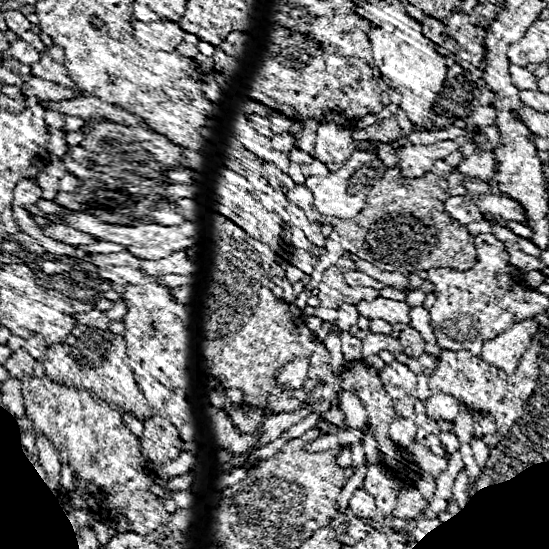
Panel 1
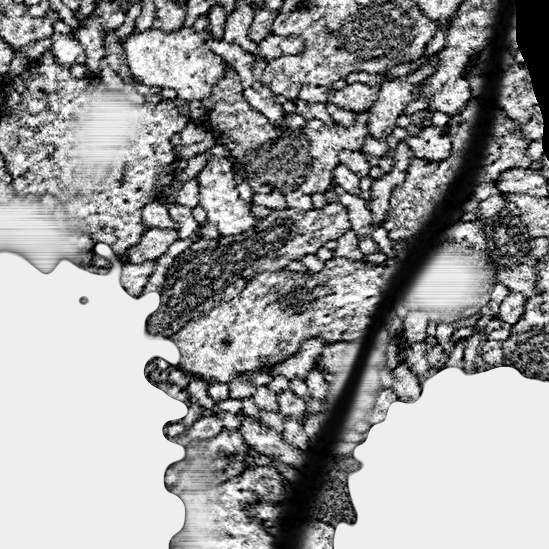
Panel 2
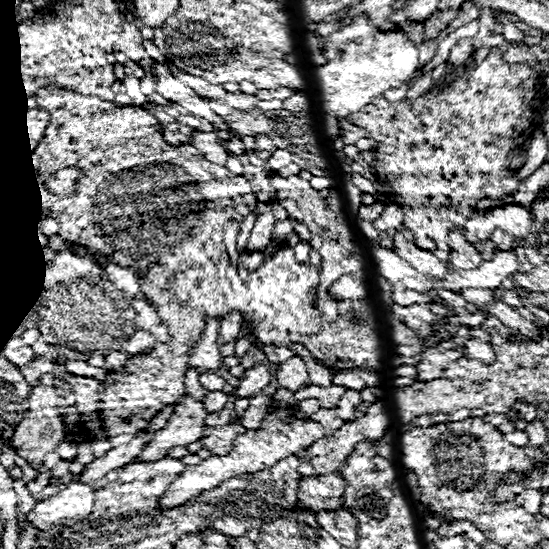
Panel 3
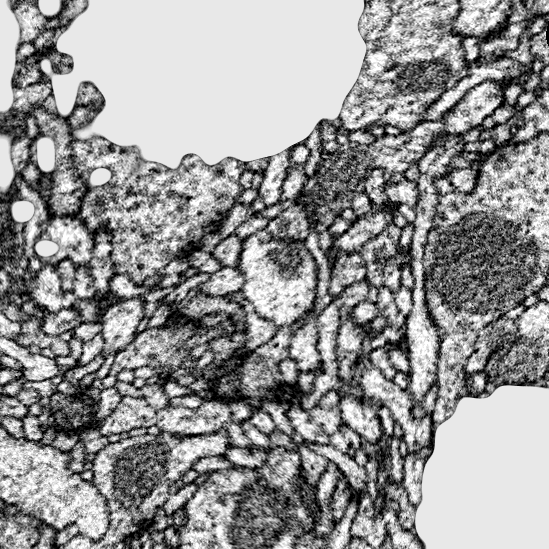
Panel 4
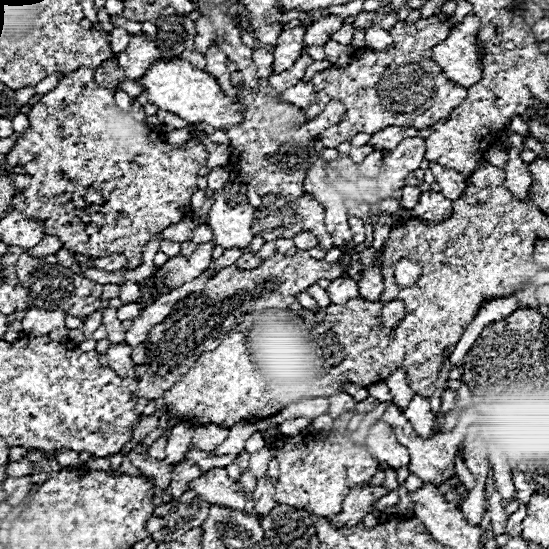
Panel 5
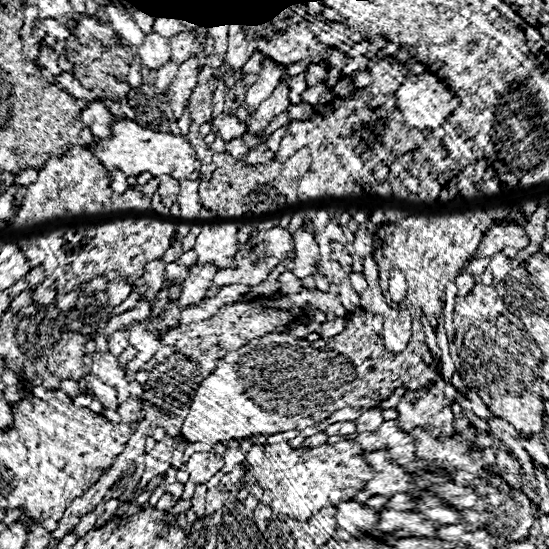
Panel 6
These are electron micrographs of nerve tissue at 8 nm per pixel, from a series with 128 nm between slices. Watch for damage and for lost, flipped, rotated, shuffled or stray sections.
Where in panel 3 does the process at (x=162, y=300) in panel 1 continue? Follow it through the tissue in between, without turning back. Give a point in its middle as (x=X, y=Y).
(x=283, y=435)

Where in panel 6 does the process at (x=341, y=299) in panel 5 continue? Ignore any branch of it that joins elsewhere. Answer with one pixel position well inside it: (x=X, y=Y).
(x=329, y=330)

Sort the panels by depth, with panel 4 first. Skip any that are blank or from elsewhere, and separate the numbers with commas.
4, 3, 2, 5, 6, 1

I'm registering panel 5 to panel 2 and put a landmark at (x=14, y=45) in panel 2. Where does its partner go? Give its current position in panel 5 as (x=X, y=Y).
(x=59, y=65)

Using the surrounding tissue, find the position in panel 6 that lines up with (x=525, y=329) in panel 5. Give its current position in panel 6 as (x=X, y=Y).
(x=500, y=313)

